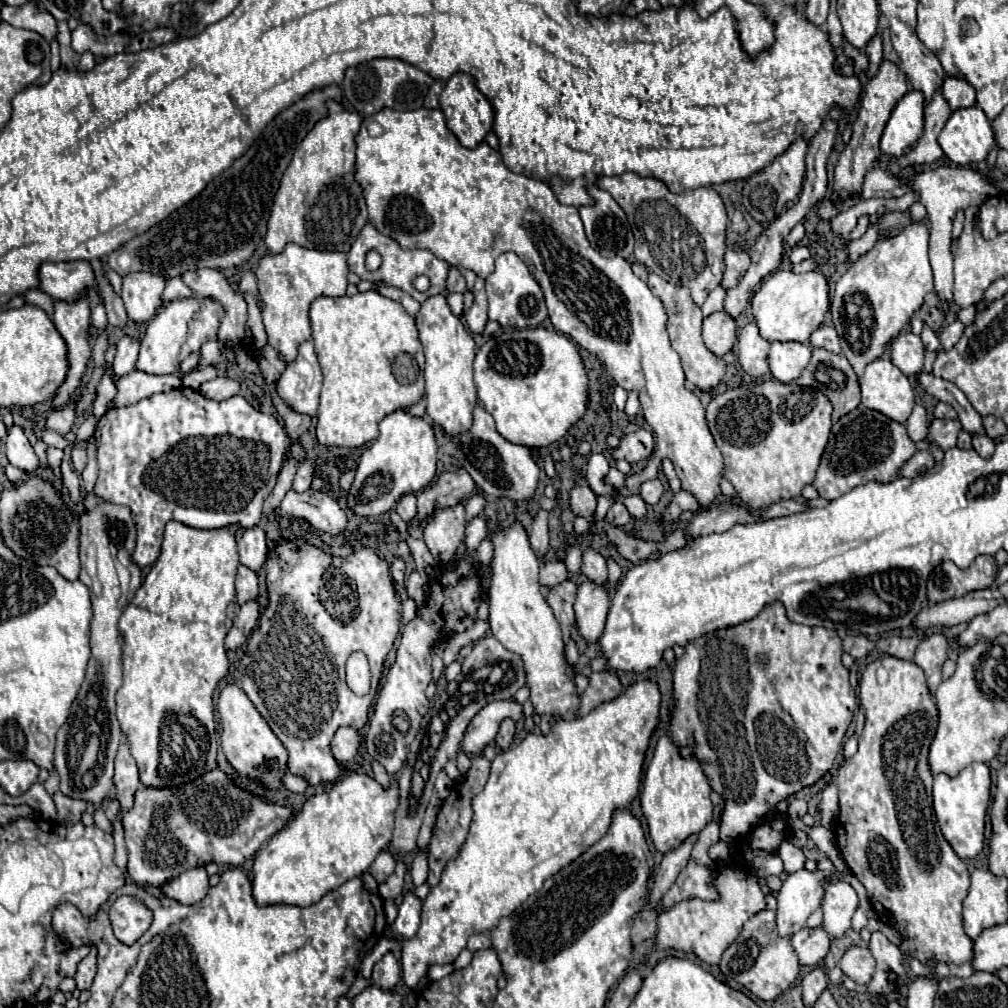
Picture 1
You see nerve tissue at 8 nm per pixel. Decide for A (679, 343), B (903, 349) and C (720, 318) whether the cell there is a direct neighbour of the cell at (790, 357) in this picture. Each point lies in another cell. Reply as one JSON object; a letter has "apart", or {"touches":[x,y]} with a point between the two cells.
{"A":"apart","B":"apart","C":"apart"}

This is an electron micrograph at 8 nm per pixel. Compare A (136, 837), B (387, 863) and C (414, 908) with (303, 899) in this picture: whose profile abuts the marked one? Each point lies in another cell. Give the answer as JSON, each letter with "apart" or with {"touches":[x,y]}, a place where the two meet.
{"A":{"touches":[271,836]},"B":{"touches":[374,858]},"C":"apart"}

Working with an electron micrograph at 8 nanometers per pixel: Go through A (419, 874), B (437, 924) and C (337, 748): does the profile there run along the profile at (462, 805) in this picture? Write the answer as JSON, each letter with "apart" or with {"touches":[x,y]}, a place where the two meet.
{"A":{"touches":[427,865]},"B":{"touches":[468,829]},"C":"apart"}

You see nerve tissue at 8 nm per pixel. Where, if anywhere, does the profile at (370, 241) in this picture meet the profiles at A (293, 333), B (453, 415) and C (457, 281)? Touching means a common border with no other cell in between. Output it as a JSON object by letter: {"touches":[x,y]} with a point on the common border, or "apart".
{"A":{"touches":[347,262]},"B":{"touches":[430,295]},"C":{"touches":[447,277]}}

